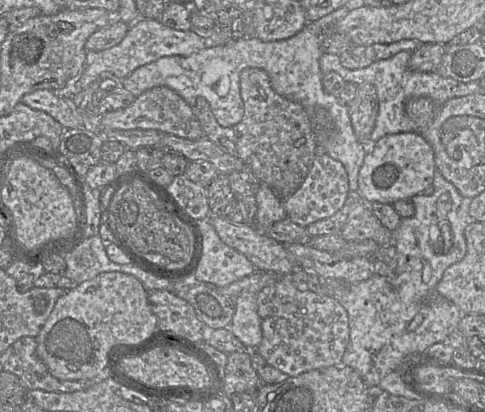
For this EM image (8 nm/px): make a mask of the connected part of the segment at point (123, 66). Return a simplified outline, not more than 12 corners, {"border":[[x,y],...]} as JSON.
{"border":[[139,18],[119,44],[87,52],[69,87],[72,98],[104,73],[123,80],[166,56],[224,45],[231,33],[204,37]]}

